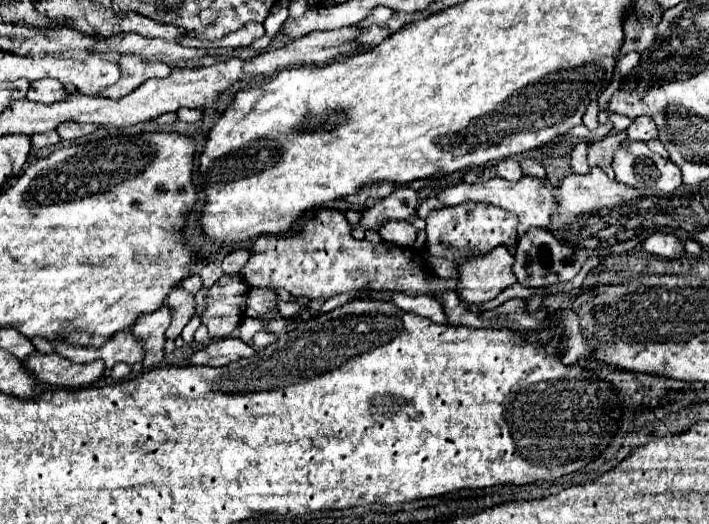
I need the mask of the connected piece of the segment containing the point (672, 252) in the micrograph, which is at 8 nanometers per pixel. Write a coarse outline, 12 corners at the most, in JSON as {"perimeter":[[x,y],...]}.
{"perimeter":[[651,234],[643,250],[657,258],[681,258],[683,242],[671,234]]}

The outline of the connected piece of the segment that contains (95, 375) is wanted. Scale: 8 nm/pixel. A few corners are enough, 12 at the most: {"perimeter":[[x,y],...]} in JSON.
{"perimeter":[[35,352],[23,360],[39,382],[59,388],[91,386],[103,360],[75,364]]}

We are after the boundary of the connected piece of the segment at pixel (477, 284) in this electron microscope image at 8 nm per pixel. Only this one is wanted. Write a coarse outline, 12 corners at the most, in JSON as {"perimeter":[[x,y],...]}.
{"perimeter":[[505,246],[459,266],[459,296],[489,302],[517,282]]}

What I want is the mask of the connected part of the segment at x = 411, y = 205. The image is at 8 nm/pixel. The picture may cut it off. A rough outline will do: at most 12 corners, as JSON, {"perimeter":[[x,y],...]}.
{"perimeter":[[399,188],[361,212],[357,226],[379,230],[387,220],[411,220],[417,192]]}

